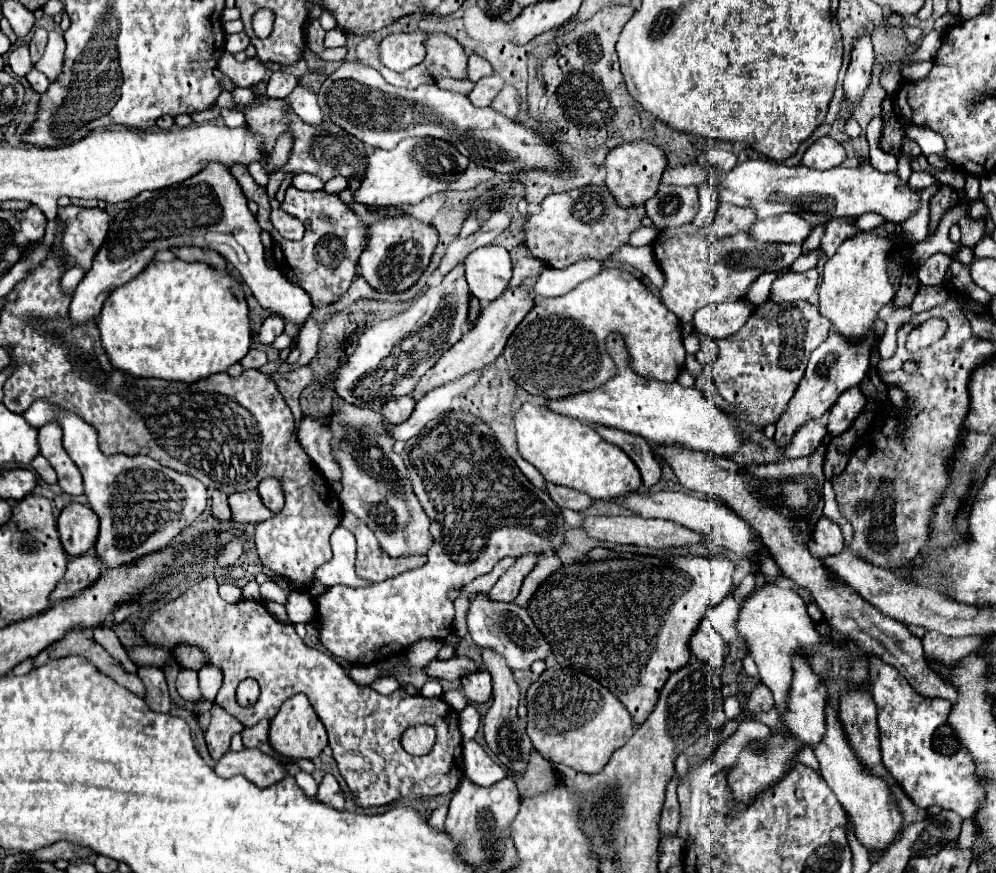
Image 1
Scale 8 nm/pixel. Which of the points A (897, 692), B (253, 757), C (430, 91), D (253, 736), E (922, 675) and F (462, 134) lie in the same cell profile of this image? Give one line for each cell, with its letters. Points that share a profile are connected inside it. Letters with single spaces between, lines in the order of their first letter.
A
B
C F
D
E

